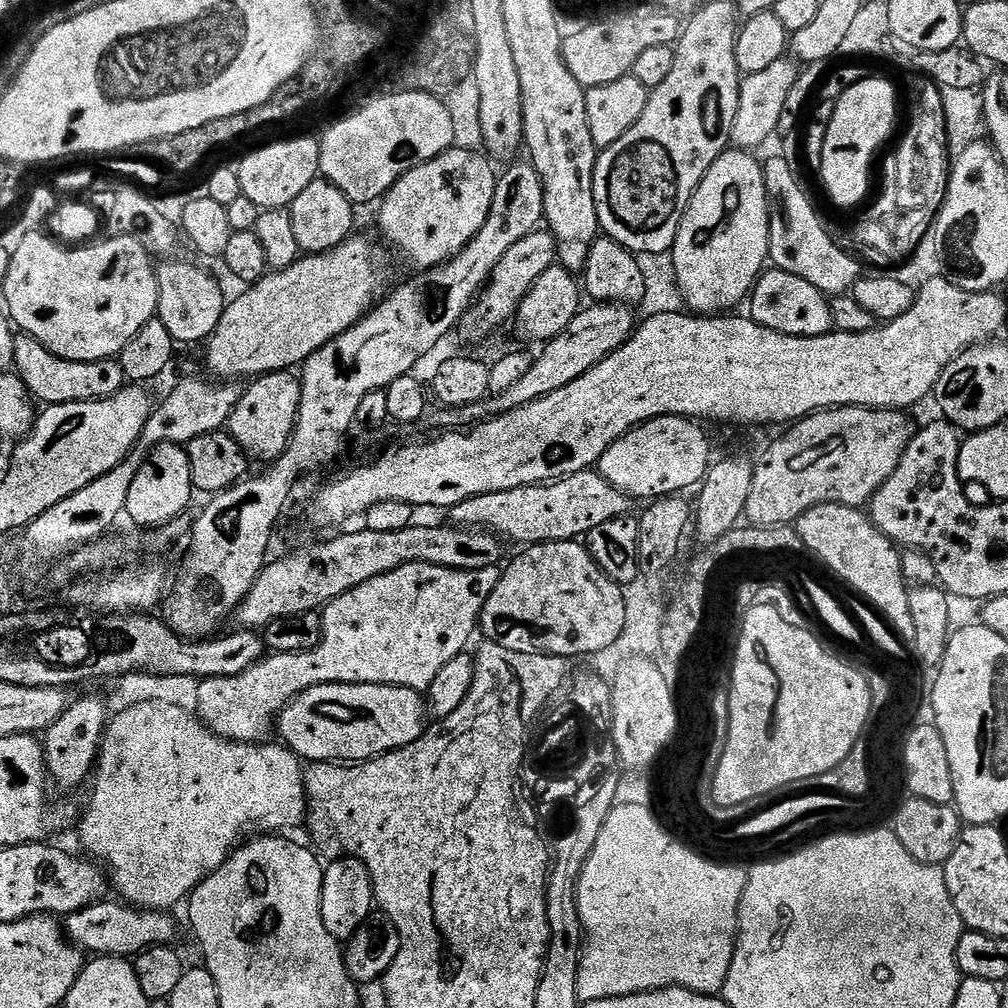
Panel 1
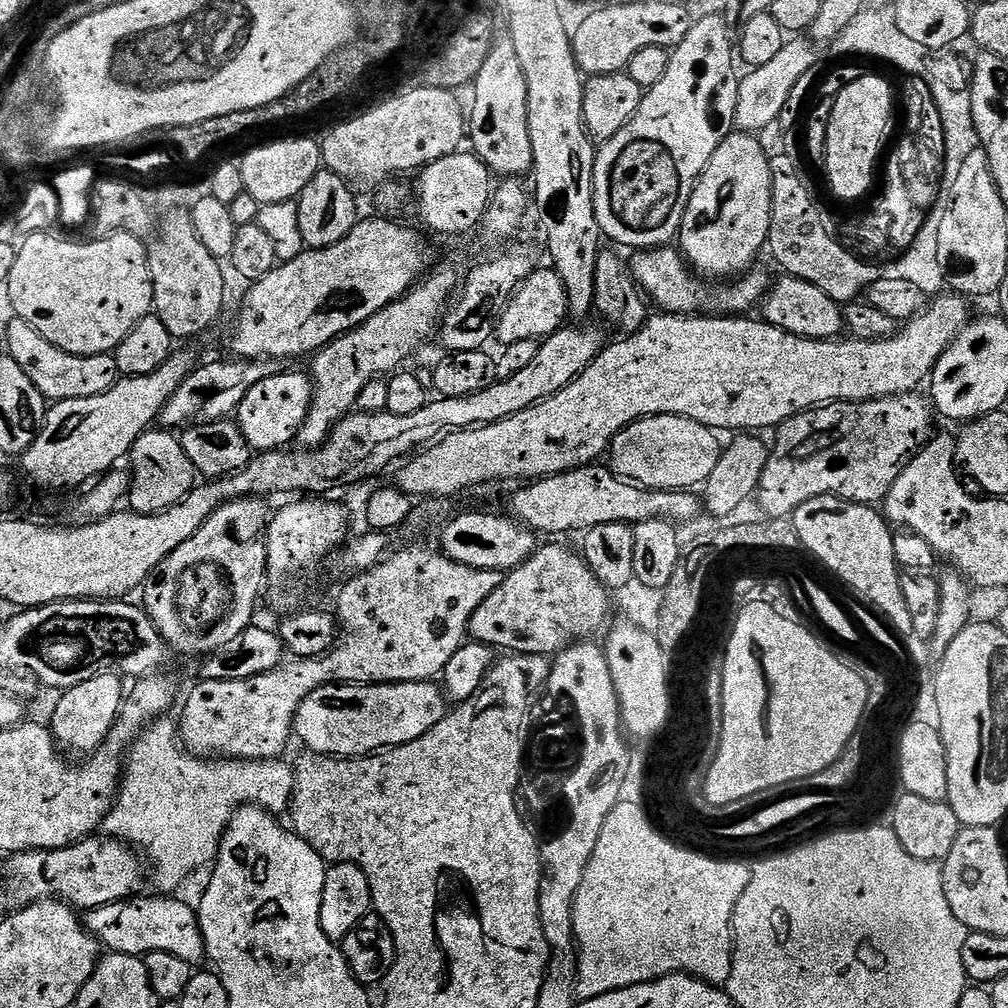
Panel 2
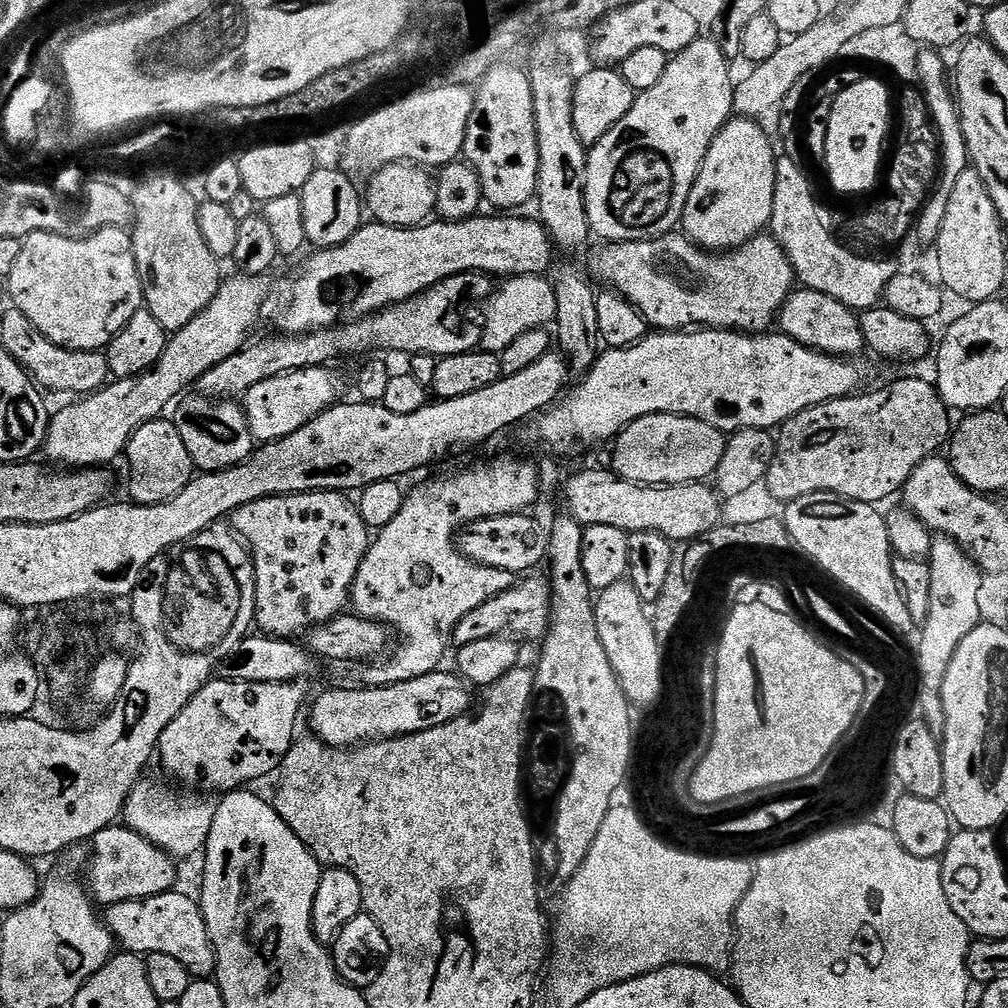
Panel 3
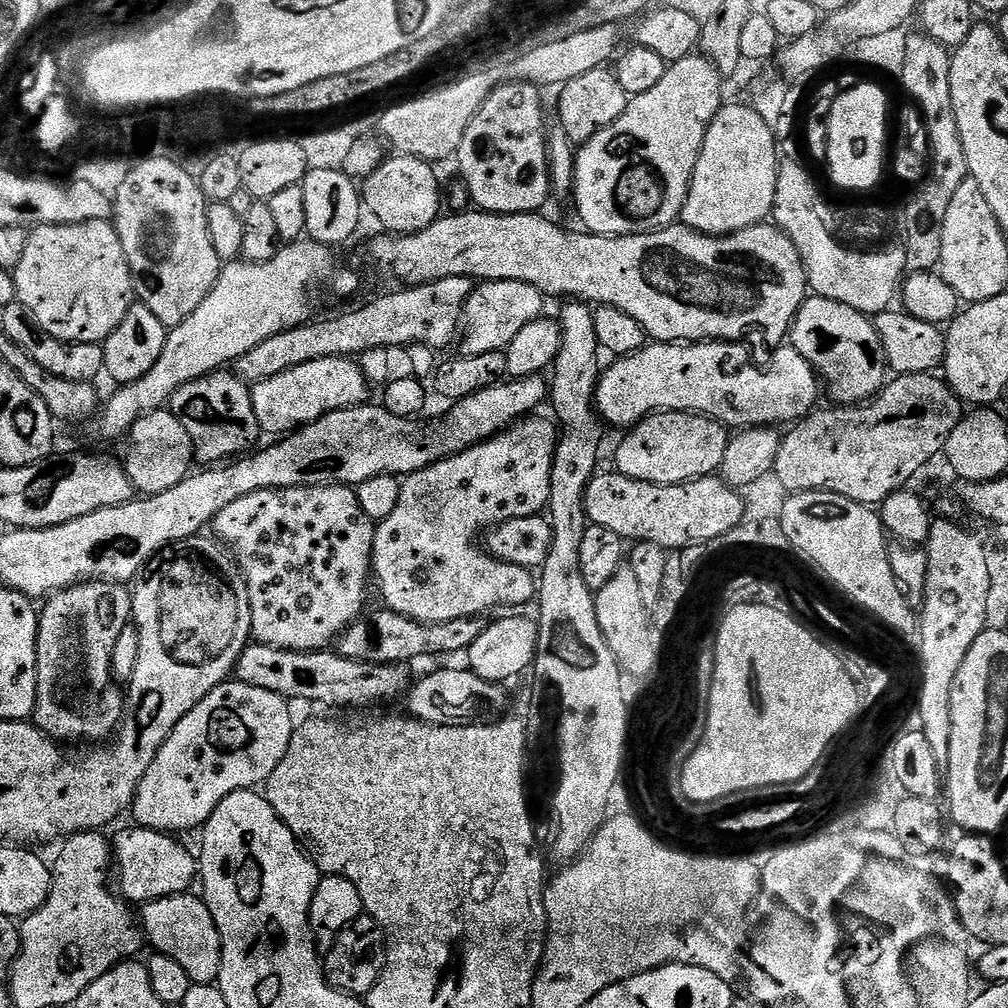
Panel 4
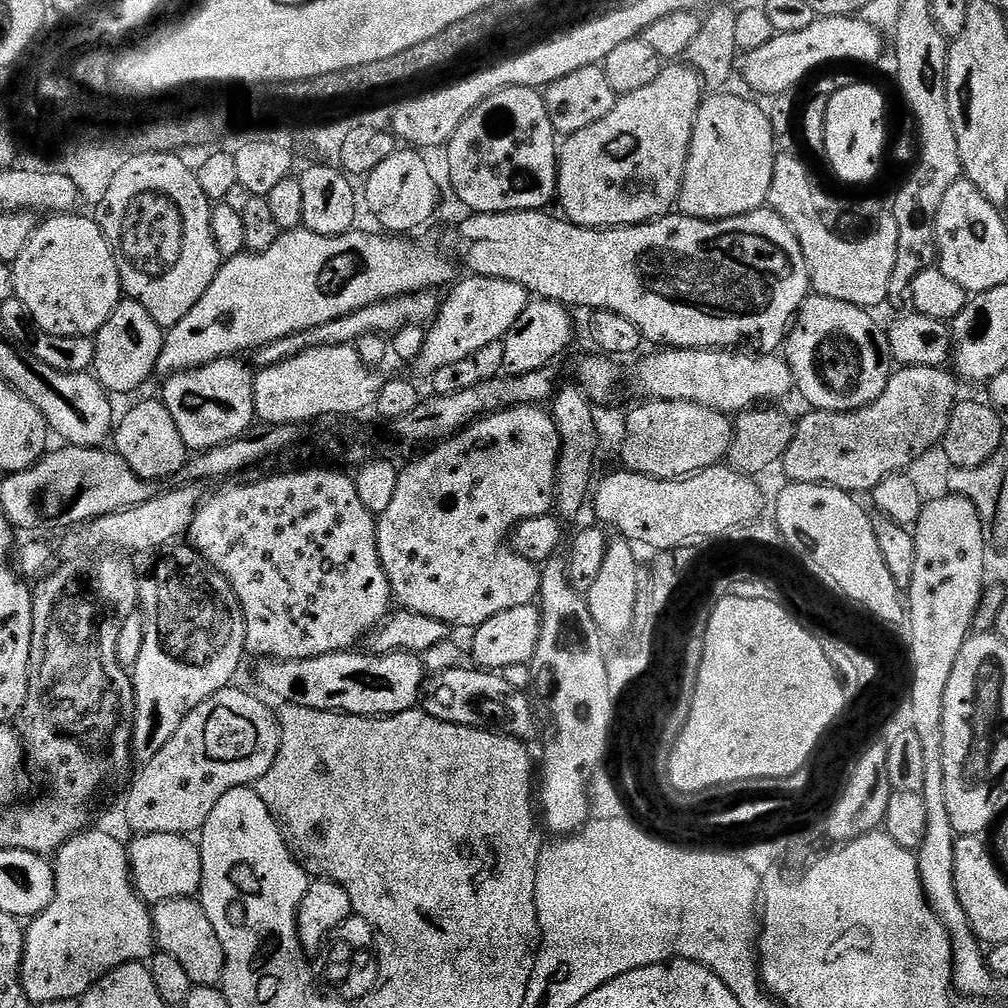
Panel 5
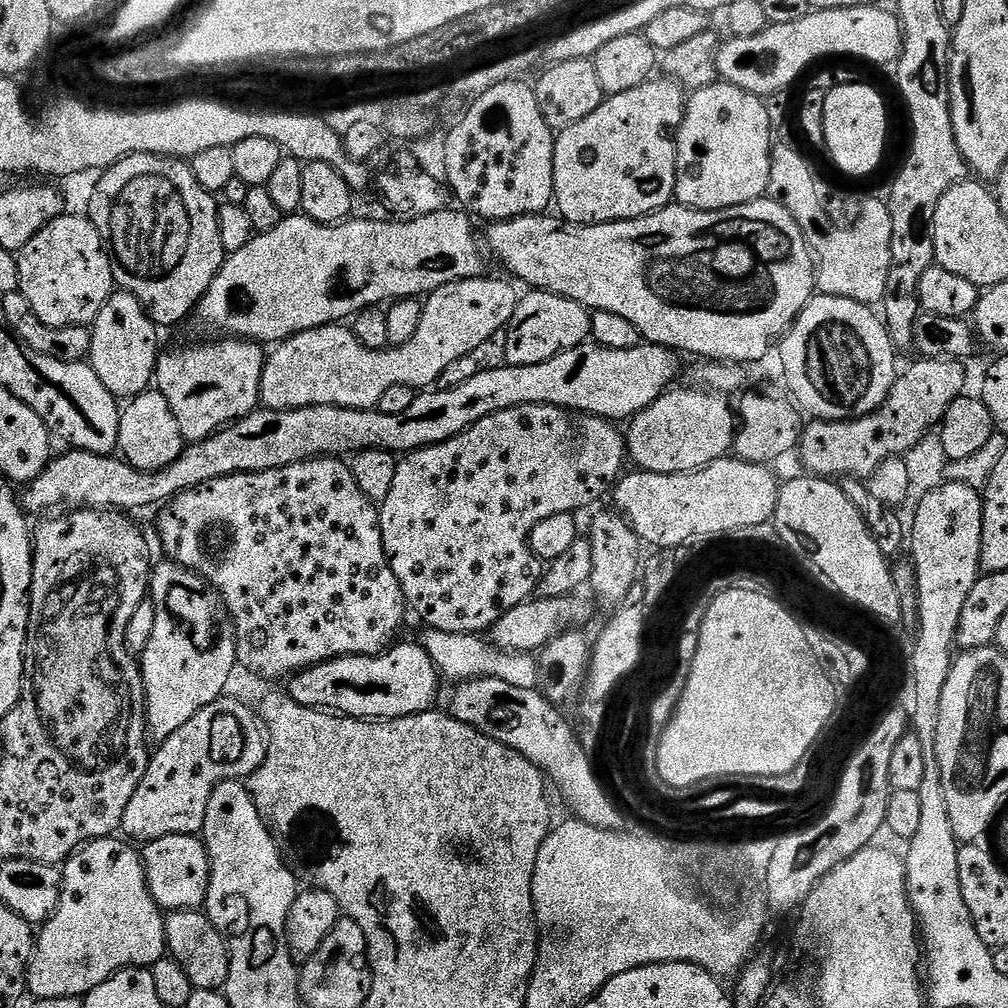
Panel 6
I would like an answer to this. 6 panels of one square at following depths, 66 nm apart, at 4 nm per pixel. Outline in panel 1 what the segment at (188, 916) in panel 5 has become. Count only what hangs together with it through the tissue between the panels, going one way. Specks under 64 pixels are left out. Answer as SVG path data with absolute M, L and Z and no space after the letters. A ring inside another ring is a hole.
M93 902L67 917L66 935L77 948L88 954L135 958L146 948L159 948L173 943L176 920L172 914L133 908L124 902L108 903Z

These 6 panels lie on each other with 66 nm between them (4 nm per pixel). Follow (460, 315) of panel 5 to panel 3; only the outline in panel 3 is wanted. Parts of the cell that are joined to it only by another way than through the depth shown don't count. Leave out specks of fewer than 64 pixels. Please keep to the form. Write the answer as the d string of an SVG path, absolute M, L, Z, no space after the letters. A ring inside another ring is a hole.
M547 275L514 276L501 284L488 297L488 313L482 319L483 351L497 354L506 351L514 338L522 338L530 330L547 329L556 319L556 285Z

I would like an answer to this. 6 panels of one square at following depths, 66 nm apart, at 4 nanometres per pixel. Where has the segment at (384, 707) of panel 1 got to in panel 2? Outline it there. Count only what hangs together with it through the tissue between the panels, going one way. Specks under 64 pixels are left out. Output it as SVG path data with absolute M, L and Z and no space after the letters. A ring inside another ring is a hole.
M431 680L402 682L401 684L327 684L314 690L298 706L294 721L294 736L301 740L309 752L323 756L355 758L370 756L386 748L397 748L414 742L422 734L434 730L446 714L446 697L443 687Z

